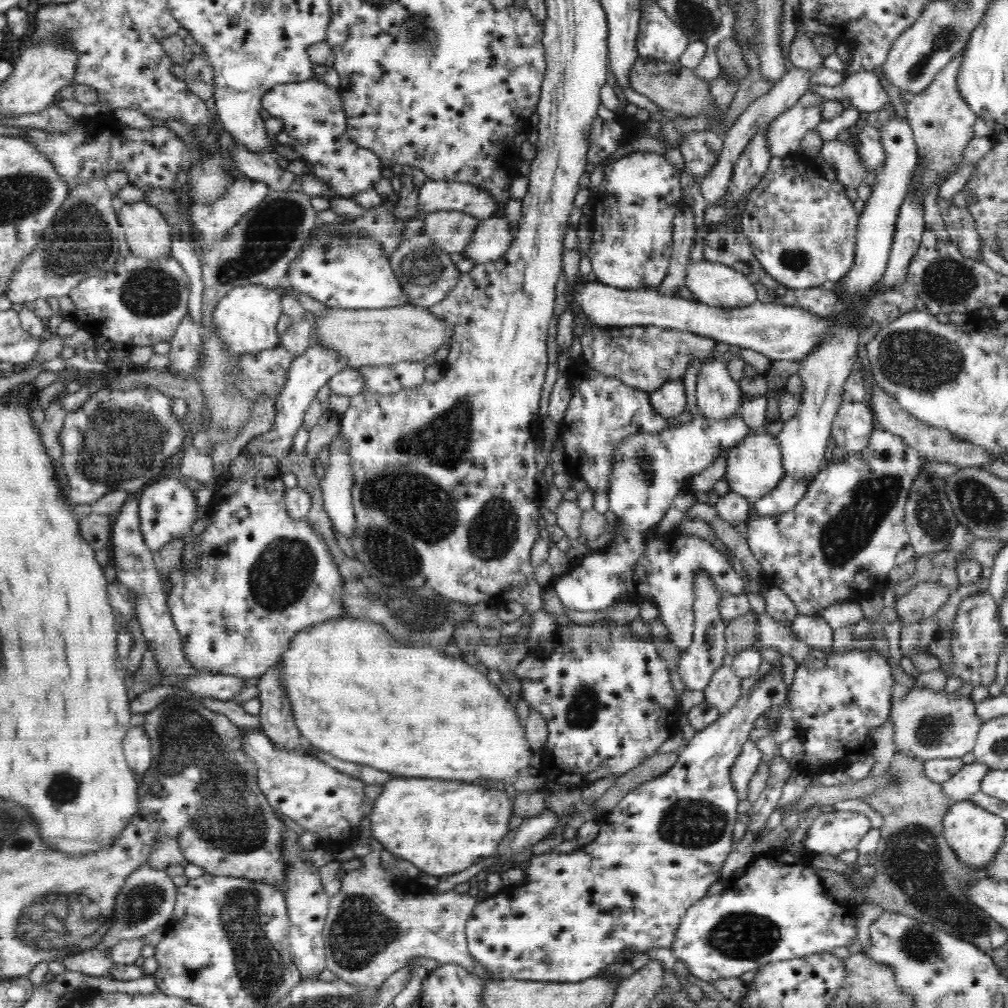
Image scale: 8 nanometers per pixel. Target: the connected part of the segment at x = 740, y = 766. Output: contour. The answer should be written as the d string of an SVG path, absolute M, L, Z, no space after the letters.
M746 742L735 760L735 765L731 768L731 783L735 787L735 793L738 794L740 802L748 798L748 784L751 776L756 772L758 764L764 756L756 747L756 742Z

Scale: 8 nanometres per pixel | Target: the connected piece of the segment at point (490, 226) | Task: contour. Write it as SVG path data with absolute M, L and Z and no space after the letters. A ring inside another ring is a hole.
M494 215L479 222L474 236L468 242L468 248L462 254L476 264L492 262L504 256L512 241L508 218Z

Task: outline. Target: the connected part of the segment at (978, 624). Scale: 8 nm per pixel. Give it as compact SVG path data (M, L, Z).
M970 596L962 600L959 607L956 622L954 622L954 640L952 650L954 650L954 666L948 666L950 672L960 676L964 682L975 686L990 686L990 682L997 676L996 662L998 656L1004 648L1004 636L1002 628L996 616L996 603L990 596Z

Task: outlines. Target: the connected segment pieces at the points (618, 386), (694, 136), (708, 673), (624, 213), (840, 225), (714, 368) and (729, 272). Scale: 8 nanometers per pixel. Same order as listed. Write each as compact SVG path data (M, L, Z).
M582 357L570 366L566 375L572 396L556 428L565 448L566 472L571 478L585 480L592 491L606 493L616 446L630 434L666 430L670 421L657 413L649 393L626 386L619 378L597 372Z
M713 130L690 132L680 138L680 152L684 157L686 171L698 181L716 164L722 152L724 137Z
M698 570L692 580L694 587L694 618L695 627L693 631L692 644L686 648L686 652L680 655L678 664L678 674L685 685L690 690L706 690L712 681L713 675L718 668L723 666L725 649L725 628L726 621L720 615L720 602L725 595L714 585L714 580L710 574L704 570Z
M637 151L606 164L601 189L591 198L595 226L587 255L597 280L619 289L657 288L669 271L673 222L683 198L680 171L662 154Z
M774 157L748 198L744 214L739 218L740 230L748 237L752 252L766 273L790 289L811 289L826 280L840 281L854 264L858 214L840 182L830 182L823 175L811 176L809 171L788 166L792 160Z
M721 356L705 361L696 380L697 407L700 416L726 420L740 414L742 391L728 373Z
M712 261L691 262L685 267L686 286L697 302L721 309L742 308L758 301L754 283L744 273L734 270L731 266Z

